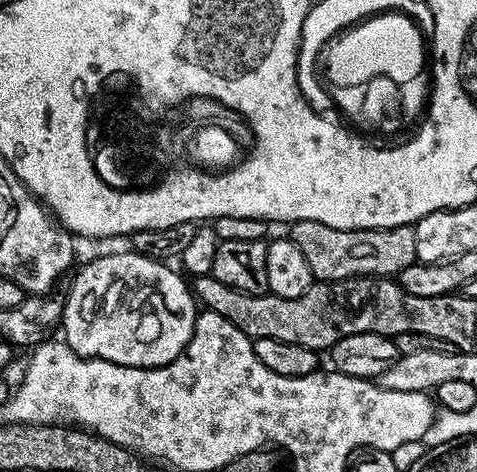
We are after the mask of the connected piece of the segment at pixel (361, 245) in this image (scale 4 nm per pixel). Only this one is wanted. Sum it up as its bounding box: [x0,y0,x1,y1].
[288,220,418,281]

